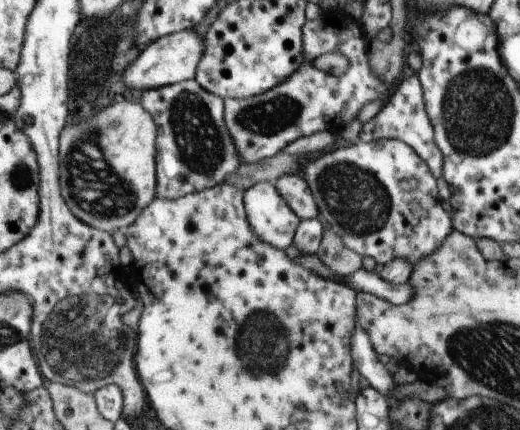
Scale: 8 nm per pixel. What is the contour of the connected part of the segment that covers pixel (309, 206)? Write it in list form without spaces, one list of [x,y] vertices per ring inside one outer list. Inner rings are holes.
[[[300,173],[282,176],[275,185],[302,221],[318,218],[320,210],[317,210],[315,196]]]

